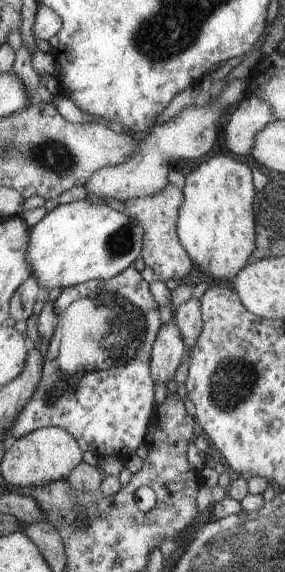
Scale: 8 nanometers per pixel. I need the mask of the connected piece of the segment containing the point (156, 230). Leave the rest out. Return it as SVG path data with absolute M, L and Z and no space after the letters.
M170 183L160 193L152 195L152 197L128 199L124 202L124 213L130 215L132 219L140 221L140 225L144 229L141 257L144 259L145 265L153 270L154 278L164 283L168 279L182 282L182 279L192 269L189 253L186 253L186 250L182 247L177 232L177 217L180 215L184 200L185 195L182 190Z

